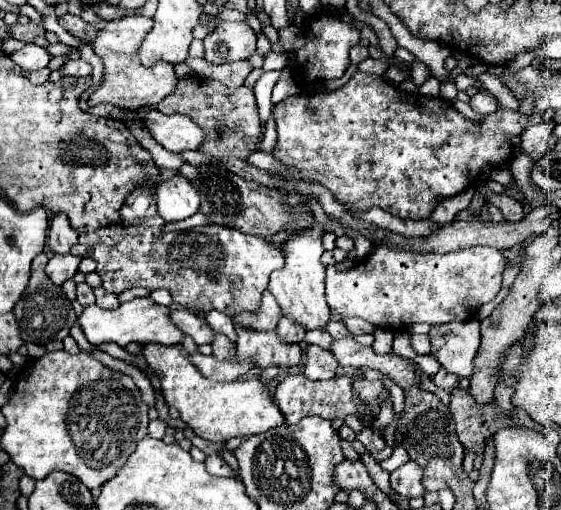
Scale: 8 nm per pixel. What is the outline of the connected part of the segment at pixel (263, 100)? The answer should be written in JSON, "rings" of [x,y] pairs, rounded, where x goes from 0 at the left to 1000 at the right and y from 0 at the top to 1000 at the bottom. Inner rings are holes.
{"rings":[[[476,139],[462,151],[462,159],[455,163],[451,171],[451,182],[458,190],[458,210],[462,210],[462,229],[469,241],[476,241],[476,233],[483,229],[483,214],[487,214],[487,202],[483,202],[483,178],[487,178],[487,167],[494,163],[497,155],[497,139]]]}

